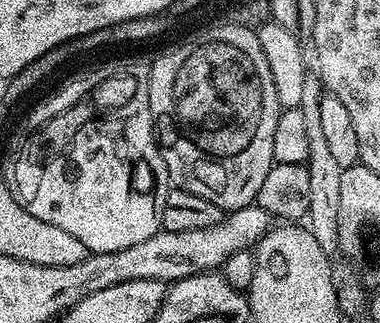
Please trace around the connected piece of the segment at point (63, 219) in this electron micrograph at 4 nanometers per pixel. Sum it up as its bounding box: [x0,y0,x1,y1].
[22,152,169,253]

